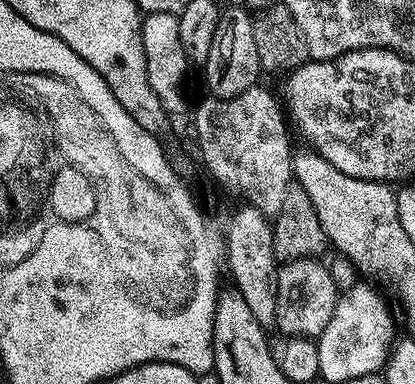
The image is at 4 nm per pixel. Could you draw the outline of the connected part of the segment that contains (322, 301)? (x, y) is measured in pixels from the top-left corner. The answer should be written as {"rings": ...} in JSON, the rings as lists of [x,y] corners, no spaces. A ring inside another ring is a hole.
{"rings":[[[309,259],[307,261],[285,261],[278,269],[278,303],[276,304],[275,328],[280,328],[285,338],[288,339],[318,339],[322,331],[326,331],[326,323],[336,310],[338,292],[336,293],[336,281],[332,273],[323,265],[323,260]]]}

